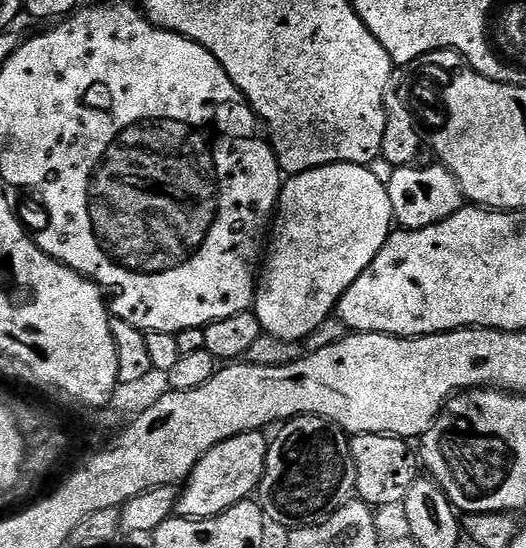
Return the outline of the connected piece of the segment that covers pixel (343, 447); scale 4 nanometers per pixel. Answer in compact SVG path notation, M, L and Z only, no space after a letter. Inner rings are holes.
M298 416L294 420L287 421L283 425L284 428L277 434L268 445L268 457L266 458L266 466L264 467L264 476L260 479L260 487L258 489L258 503L264 509L265 517L274 522L281 523L288 529L314 527L316 524L324 523L331 518L338 509L353 499L354 492L350 485L353 483L354 476L350 471L352 466L352 446L350 443L349 433L338 427L337 424L331 424L329 420L324 420L320 416Z

